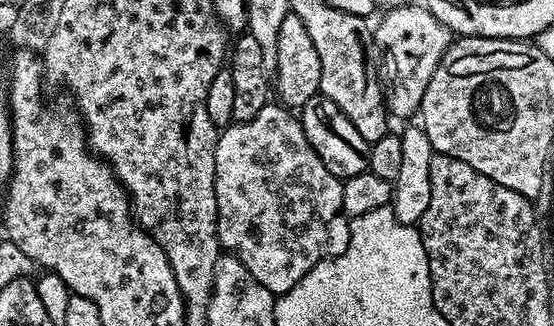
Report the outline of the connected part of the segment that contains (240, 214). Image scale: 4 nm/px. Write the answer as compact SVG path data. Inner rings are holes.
M280 104L265 106L255 120L224 127L215 148L216 239L220 249L238 258L274 296L290 293L315 264L339 256L347 248L350 219L344 212L342 183L319 160L300 121Z

